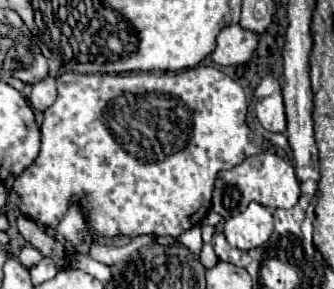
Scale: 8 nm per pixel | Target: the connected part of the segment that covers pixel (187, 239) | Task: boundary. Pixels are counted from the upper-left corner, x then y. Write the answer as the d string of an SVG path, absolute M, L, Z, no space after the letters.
M195 227L195 229L189 229L187 233L183 233L177 241L179 243L183 243L185 247L189 247L189 251L191 253L195 253L197 257L199 257L199 253L201 253L201 249L199 249L199 239L201 239L202 233L199 227Z

